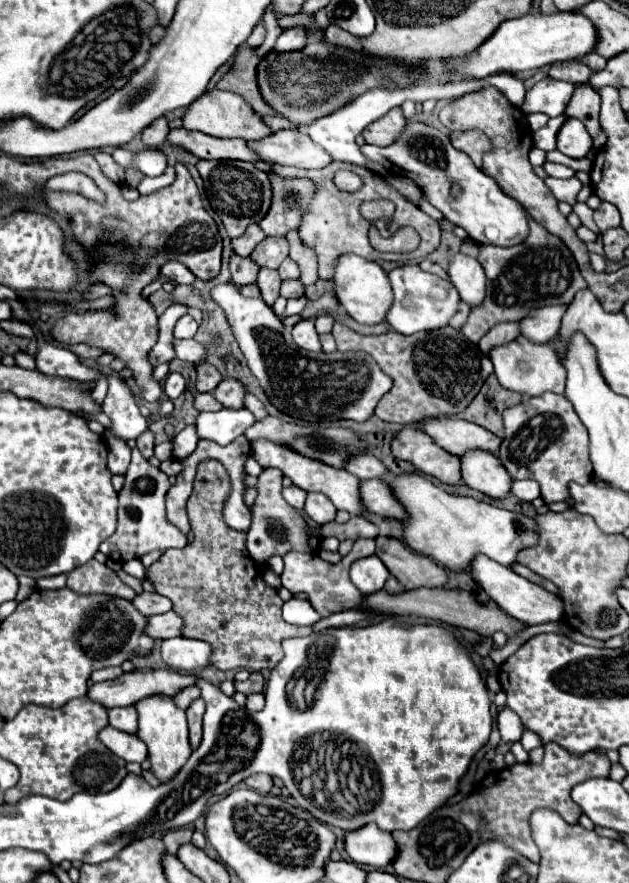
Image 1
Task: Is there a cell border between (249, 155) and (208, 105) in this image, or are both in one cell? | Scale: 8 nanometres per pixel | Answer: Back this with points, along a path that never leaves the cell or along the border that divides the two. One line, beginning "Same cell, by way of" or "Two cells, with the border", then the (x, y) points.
Two cells, with the border (183, 127), (187, 130), (203, 132), (203, 134), (208, 134), (209, 136), (214, 136), (215, 138), (242, 138), (243, 140), (248, 141)

